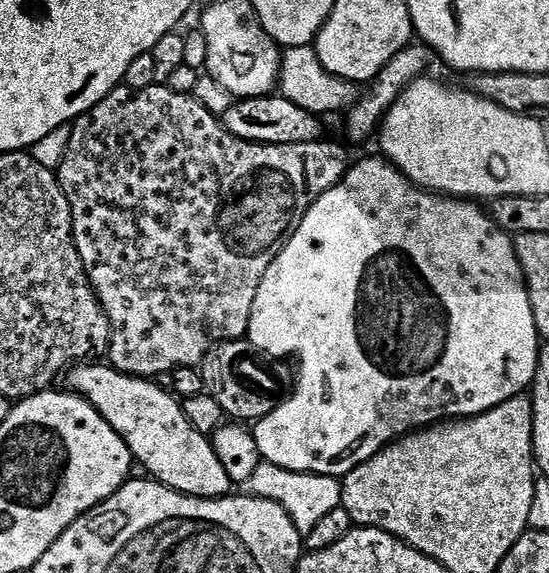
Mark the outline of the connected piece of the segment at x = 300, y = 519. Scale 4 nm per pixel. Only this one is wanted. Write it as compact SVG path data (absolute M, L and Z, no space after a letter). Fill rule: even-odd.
M266 460L257 464L257 468L245 483L245 490L252 498L273 500L273 504L279 504L281 508L285 508L297 532L304 536L313 532L314 526L328 512L333 512L333 508L343 504L343 483L340 479L324 474L302 474L296 470L286 470Z

